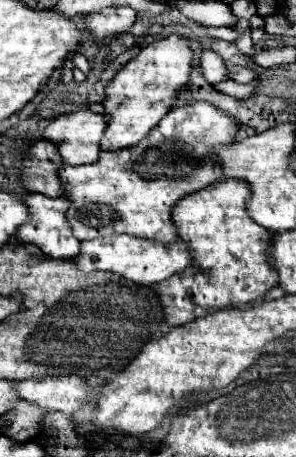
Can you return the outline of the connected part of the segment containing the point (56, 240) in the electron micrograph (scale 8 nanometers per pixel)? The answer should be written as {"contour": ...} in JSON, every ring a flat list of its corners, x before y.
{"contour":[[30,193,26,197,26,203,30,205,30,211,34,213,34,221,26,223,22,227,22,233,18,233,20,243,32,243,38,245,46,255,62,259,62,257,74,257,80,253,80,241,74,237,72,227,66,219,66,209,72,205,68,197,46,197,42,193]]}

